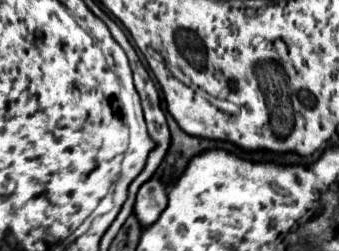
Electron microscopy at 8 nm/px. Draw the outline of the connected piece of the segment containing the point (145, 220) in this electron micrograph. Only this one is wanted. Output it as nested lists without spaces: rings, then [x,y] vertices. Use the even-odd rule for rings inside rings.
[[[151,180],[143,184],[135,202],[135,216],[141,228],[147,228],[159,220],[159,214],[167,208],[167,194],[161,180]]]

